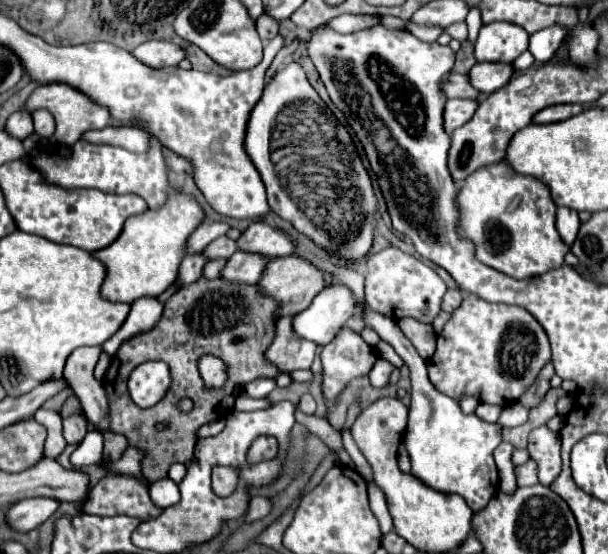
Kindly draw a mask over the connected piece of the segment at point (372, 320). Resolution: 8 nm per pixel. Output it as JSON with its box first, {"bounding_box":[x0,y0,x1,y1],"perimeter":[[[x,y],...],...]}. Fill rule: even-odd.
{"bounding_box":[359,307,501,513],"perimeter":[[[367,307],[359,315],[371,329],[379,333],[383,341],[397,351],[397,355],[409,367],[411,407],[409,425],[405,431],[405,449],[411,459],[411,475],[439,493],[461,495],[473,513],[481,511],[499,489],[499,473],[495,469],[493,449],[501,443],[501,427],[497,423],[479,419],[477,415],[461,413],[457,401],[451,401],[451,397],[435,391],[429,377],[423,373],[423,359],[395,321],[379,313],[371,313]]]}

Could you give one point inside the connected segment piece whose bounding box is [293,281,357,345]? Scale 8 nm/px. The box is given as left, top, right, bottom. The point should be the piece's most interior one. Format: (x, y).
(320, 322)

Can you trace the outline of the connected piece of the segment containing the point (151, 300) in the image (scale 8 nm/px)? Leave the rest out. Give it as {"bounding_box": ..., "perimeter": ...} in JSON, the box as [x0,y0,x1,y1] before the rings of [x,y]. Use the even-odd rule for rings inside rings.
{"bounding_box":[103,297,163,357],"perimeter":[[[141,297],[139,301],[133,301],[127,321],[109,341],[103,343],[103,351],[109,357],[113,357],[127,339],[153,329],[159,323],[161,313],[163,313],[163,303],[157,297]]]}

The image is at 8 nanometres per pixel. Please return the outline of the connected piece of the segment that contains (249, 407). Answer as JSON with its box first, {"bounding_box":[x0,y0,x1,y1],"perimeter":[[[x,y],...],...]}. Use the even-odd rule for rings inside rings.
{"bounding_box":[235,395,273,411],"perimeter":[[[241,395],[237,401],[235,401],[235,410],[236,411],[255,411],[261,409],[267,409],[271,407],[273,403],[265,397],[265,399],[253,399],[249,395]]]}

